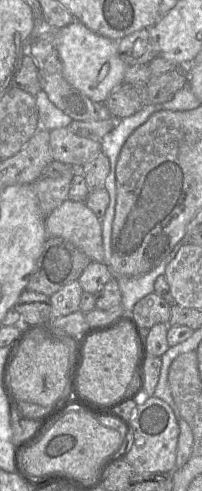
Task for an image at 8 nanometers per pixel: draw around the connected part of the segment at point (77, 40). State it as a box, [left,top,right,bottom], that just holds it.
[52,19,127,102]

